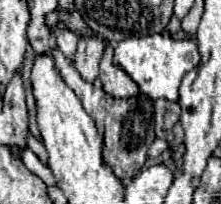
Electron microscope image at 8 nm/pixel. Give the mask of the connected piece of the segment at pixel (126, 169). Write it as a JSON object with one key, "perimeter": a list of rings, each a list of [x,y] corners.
{"perimeter":[[[57,45],[51,47],[51,55],[55,59],[55,67],[57,67],[61,79],[73,89],[73,93],[77,95],[77,99],[81,101],[81,105],[89,113],[89,117],[95,119],[97,131],[99,131],[99,135],[103,135],[105,161],[113,167],[113,173],[121,181],[129,181],[143,167],[143,163],[147,159],[147,149],[155,139],[153,99],[143,93],[139,93],[137,97],[129,97],[129,99],[115,99],[109,93],[105,93],[101,85],[83,81],[81,75],[77,73],[73,61],[65,59],[65,55],[61,55],[61,51],[57,51]]]}

